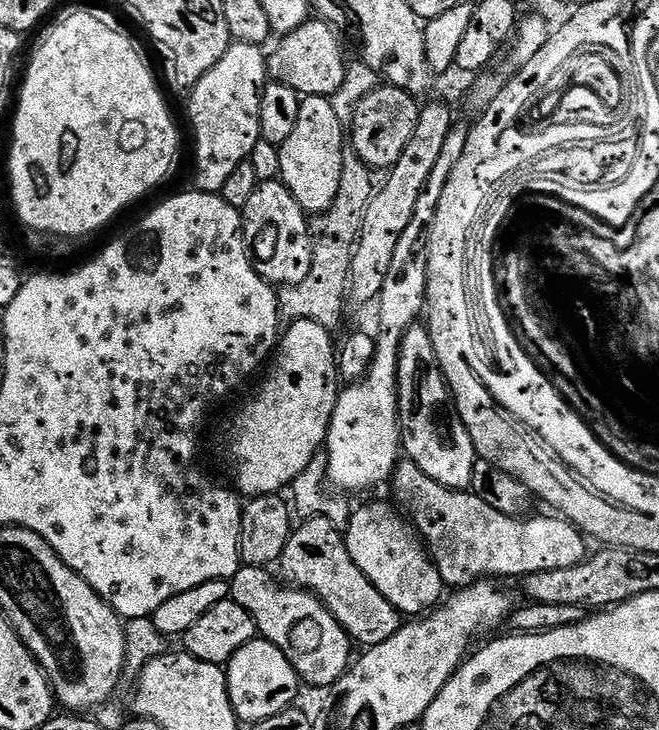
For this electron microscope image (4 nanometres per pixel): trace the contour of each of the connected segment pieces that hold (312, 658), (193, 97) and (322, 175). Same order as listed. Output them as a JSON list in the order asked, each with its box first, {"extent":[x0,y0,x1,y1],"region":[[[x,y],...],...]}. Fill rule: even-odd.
[{"extent":[232,566,350,689],"region":[[[246,566],[237,571],[232,579],[234,585],[236,584],[232,598],[248,611],[267,616],[266,620],[271,626],[265,630],[263,627],[263,639],[290,649],[297,675],[305,685],[315,689],[330,688],[344,676],[350,666],[350,659],[348,660],[347,654],[344,653],[348,648],[348,640],[350,641],[349,633],[335,615],[333,618],[329,613],[331,611],[317,595],[298,588],[274,588],[256,582],[257,576],[260,574],[255,568]]]},{"extent":[187,43,270,193],"region":[[[229,43],[226,54],[198,82],[198,86],[187,97],[188,120],[192,123],[192,140],[196,143],[196,184],[202,192],[219,193],[226,186],[226,178],[238,170],[238,166],[249,159],[248,156],[261,143],[260,135],[260,103],[265,84],[269,83],[270,73],[265,49],[259,44]]]},{"extent":[279,96,346,214],"region":[[[310,96],[301,103],[298,126],[294,134],[279,145],[279,179],[289,190],[304,214],[323,214],[332,207],[344,184],[344,144],[346,148],[346,128],[340,125],[333,101],[327,96]]]}]

